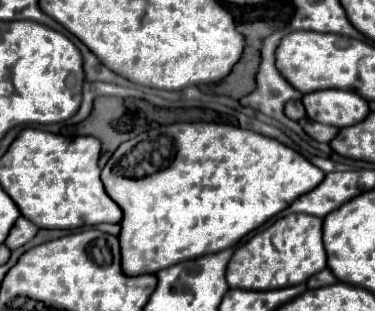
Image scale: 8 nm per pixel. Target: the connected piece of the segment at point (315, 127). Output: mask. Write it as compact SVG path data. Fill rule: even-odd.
M301 119L299 121L299 125L305 129L305 133L311 137L311 139L315 139L315 141L321 141L321 143L329 143L335 135L337 135L337 127L333 127L333 125L323 125L323 123L315 123L315 121L311 121L311 119Z

